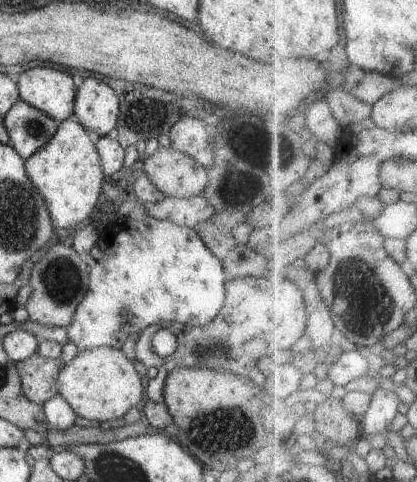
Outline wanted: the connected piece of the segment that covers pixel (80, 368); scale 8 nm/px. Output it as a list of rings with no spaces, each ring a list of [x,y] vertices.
[[[99,346],[81,350],[71,362],[65,362],[55,378],[58,395],[67,401],[77,416],[89,418],[91,422],[101,423],[122,418],[143,400],[143,382],[134,361],[123,351]]]

